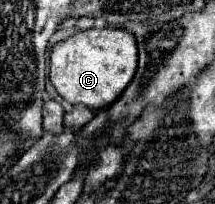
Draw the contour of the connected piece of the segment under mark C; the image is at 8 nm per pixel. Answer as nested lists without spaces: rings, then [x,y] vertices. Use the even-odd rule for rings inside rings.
[[[89,28],[75,32],[51,48],[49,78],[55,90],[69,104],[83,104],[101,110],[127,88],[137,70],[137,40],[123,28]]]

